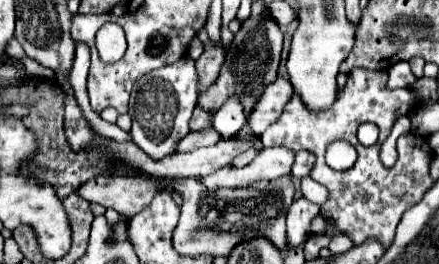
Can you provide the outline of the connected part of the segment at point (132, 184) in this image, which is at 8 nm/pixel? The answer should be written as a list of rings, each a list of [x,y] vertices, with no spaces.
[[[99,175],[77,189],[87,201],[99,203],[103,207],[115,209],[121,217],[133,217],[141,213],[153,197],[161,191],[163,185],[155,185],[157,179],[135,175],[135,177],[119,177],[119,175]]]

